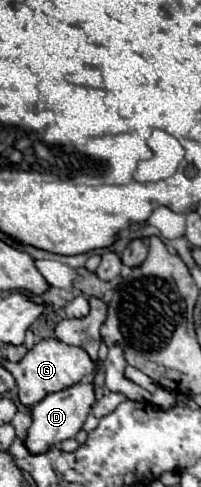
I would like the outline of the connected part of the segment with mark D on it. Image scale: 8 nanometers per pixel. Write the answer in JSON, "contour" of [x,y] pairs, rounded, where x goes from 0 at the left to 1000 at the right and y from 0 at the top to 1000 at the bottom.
{"contour":[[[383,786],[343,799],[313,799],[313,803],[284,803],[284,807],[244,807],[244,815],[224,815],[214,823],[194,823],[164,840],[154,840],[154,873],[134,881],[134,893],[114,901],[124,918],[144,922],[144,930],[164,934],[194,934],[194,930],[224,930],[234,922],[254,922],[254,914],[294,914],[313,910],[323,901],[353,901],[383,893],[383,885],[413,877],[443,844],[453,844],[453,832],[473,823],[473,803],[463,803],[463,791],[453,786]]]}

